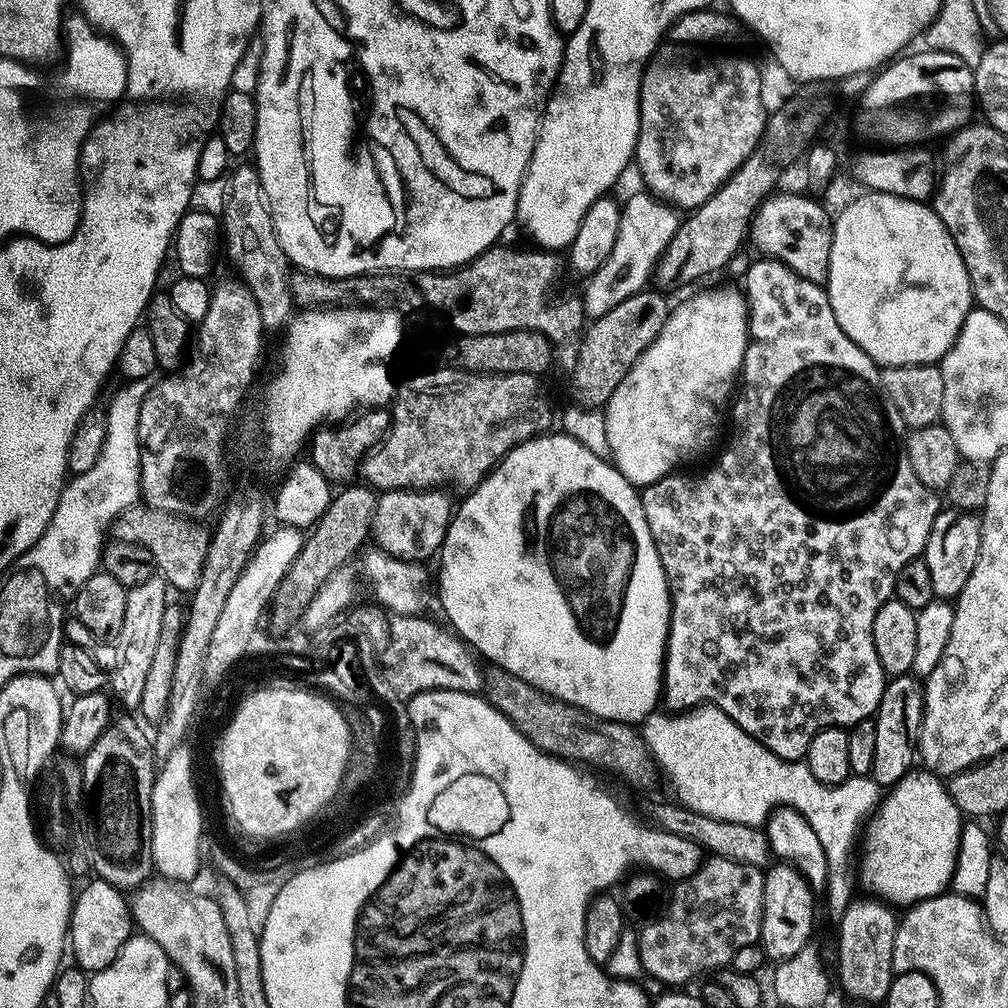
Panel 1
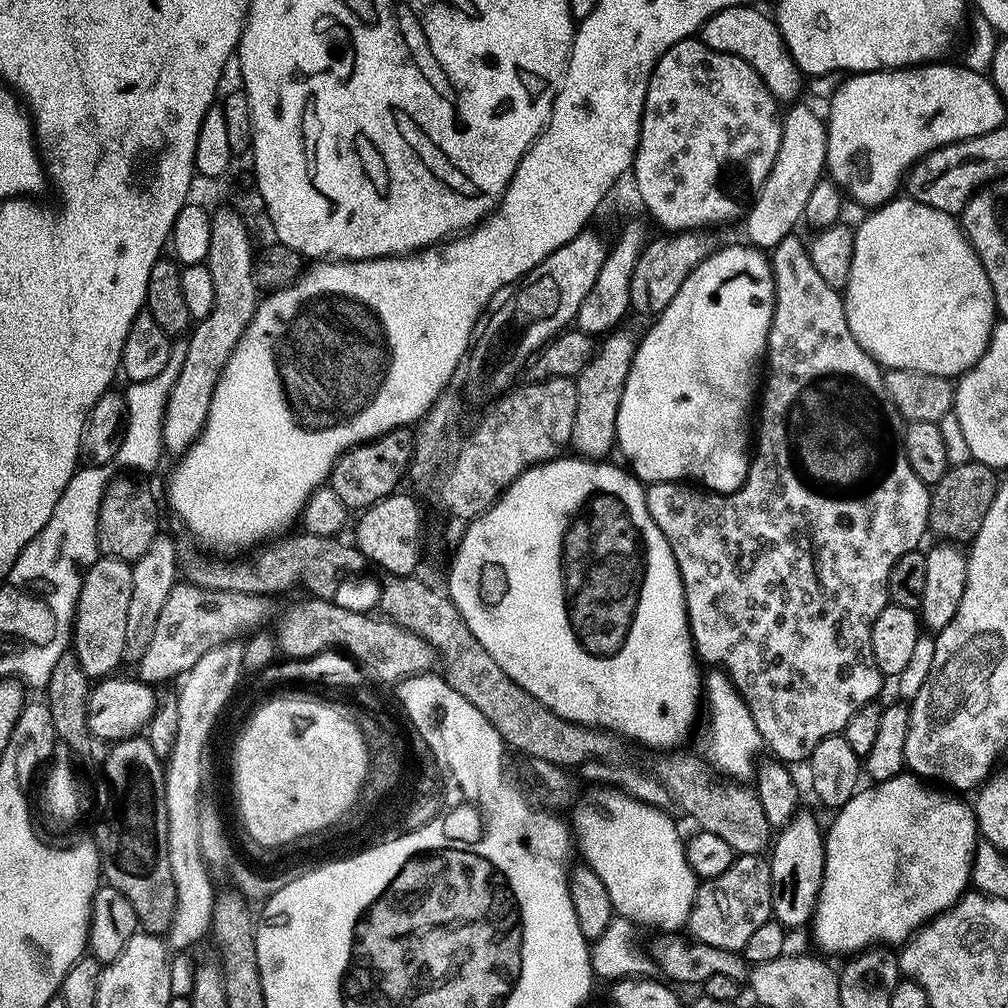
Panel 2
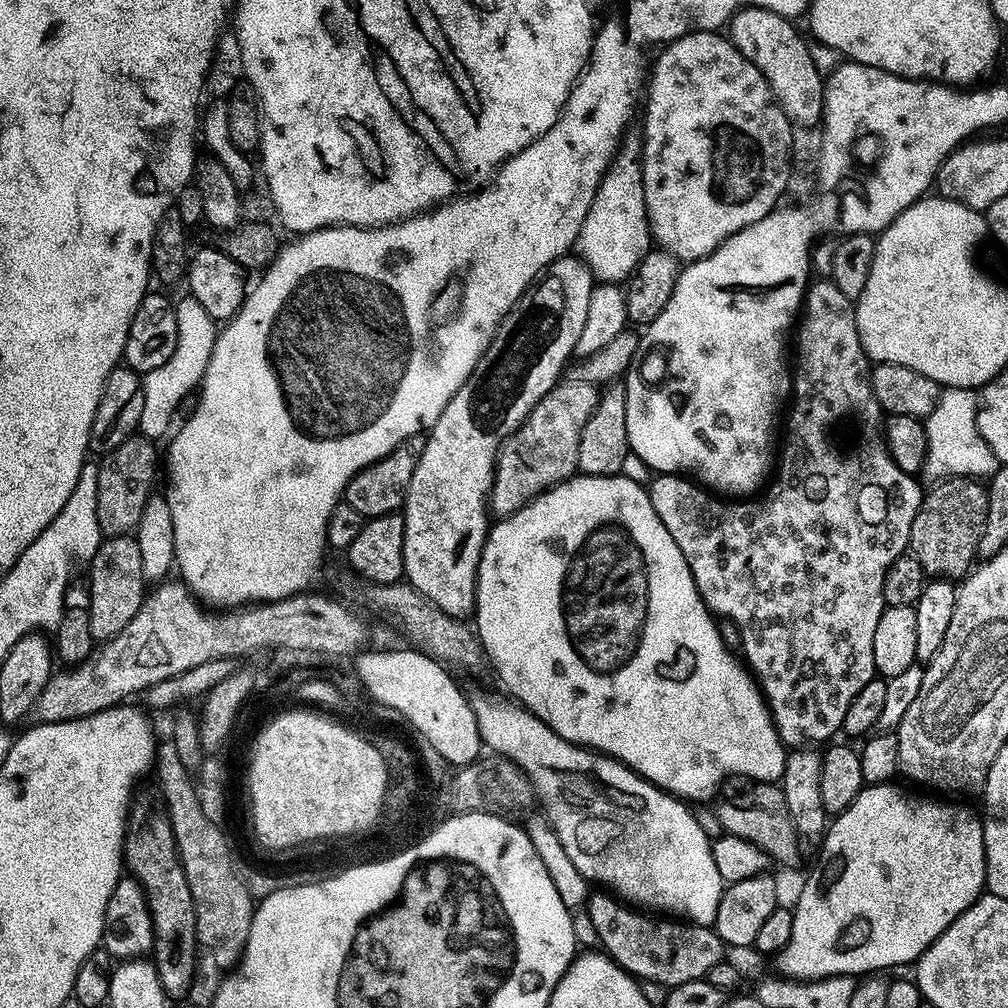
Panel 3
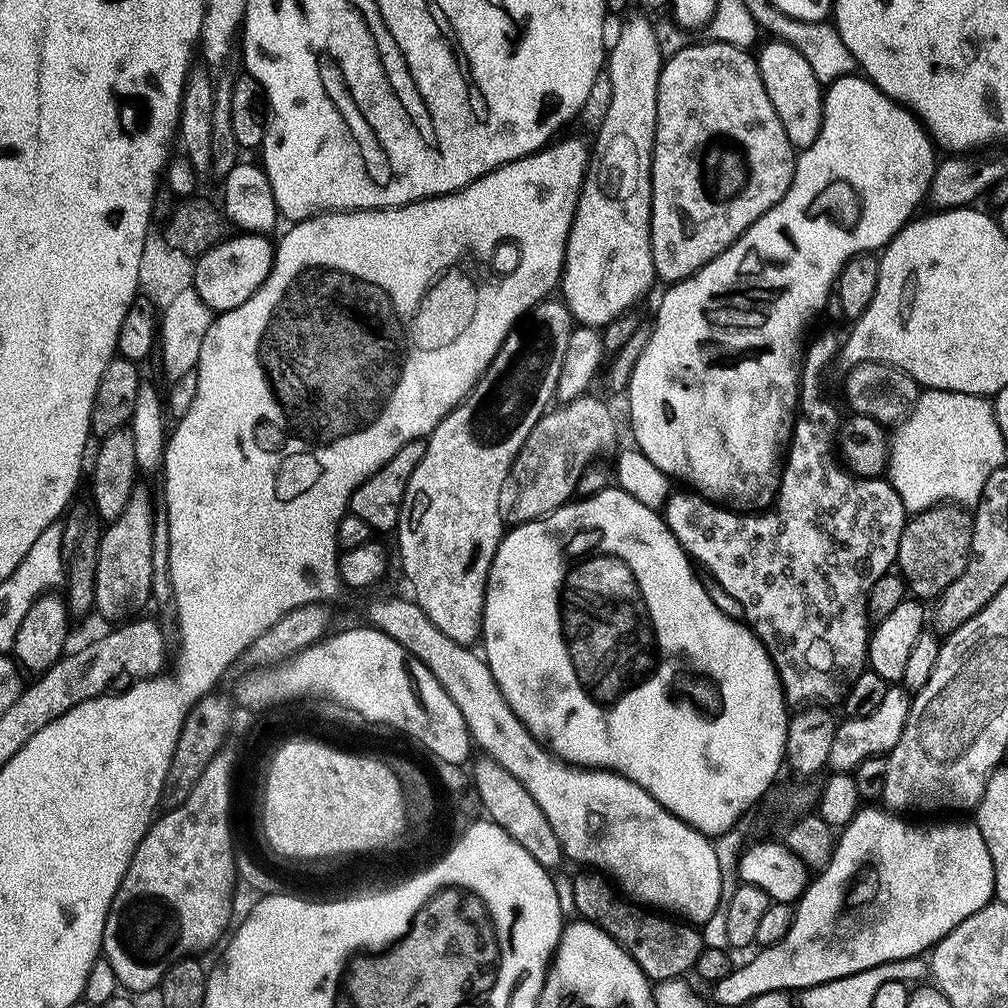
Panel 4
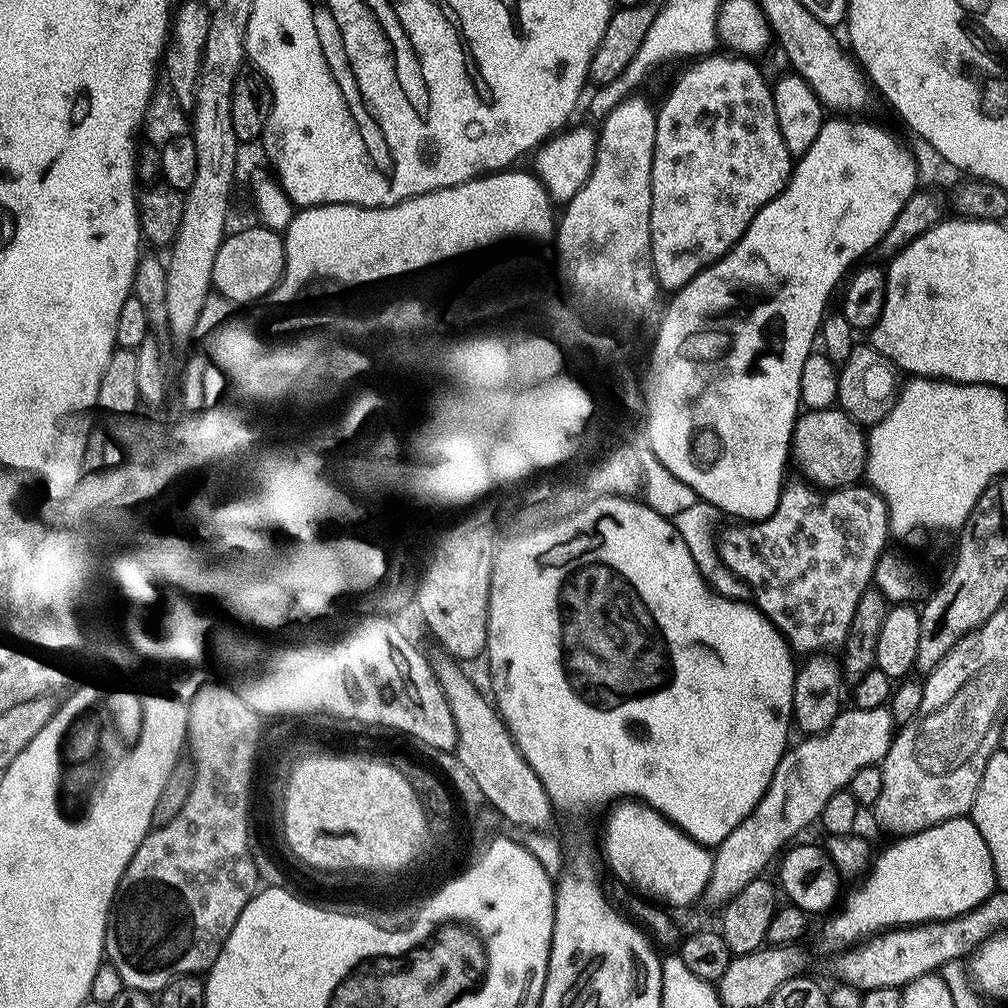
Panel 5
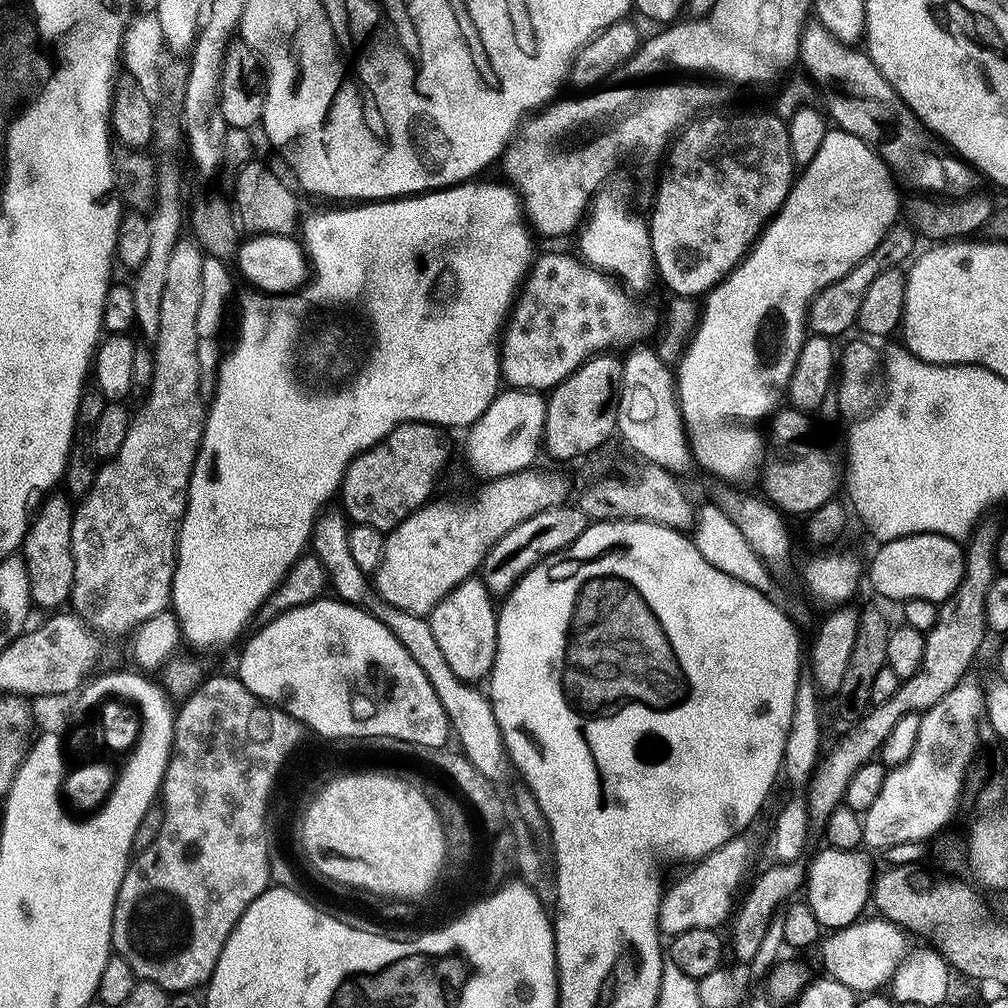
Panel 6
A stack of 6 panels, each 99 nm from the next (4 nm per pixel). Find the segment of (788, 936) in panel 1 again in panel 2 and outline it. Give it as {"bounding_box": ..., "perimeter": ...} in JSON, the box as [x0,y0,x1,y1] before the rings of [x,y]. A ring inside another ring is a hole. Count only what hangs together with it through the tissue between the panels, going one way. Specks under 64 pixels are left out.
{"bounding_box":[771,810,824,930],"perimeter":[[[800,810],[771,841],[772,914],[785,930],[805,927],[812,919],[824,877],[824,837],[815,814]]]}

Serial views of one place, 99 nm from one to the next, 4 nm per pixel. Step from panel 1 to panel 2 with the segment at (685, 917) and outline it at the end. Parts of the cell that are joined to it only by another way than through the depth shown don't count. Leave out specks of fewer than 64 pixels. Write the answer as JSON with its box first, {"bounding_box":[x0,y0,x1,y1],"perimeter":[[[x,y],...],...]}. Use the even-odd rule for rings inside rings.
{"bounding_box":[687,855,773,952],"perimeter":[[[737,855],[722,874],[711,877],[705,886],[697,887],[696,900],[692,904],[692,913],[688,915],[687,931],[695,939],[706,942],[710,946],[718,946],[722,950],[740,952],[750,934],[762,926],[762,922],[773,919],[772,914],[772,865],[763,855]]]}

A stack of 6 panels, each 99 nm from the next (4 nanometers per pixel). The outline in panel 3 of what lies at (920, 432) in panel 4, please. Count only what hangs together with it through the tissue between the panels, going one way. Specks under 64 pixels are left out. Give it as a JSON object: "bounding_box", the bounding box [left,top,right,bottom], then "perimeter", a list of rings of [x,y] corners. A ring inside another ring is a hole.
{"bounding_box":[923,388,997,478],"perimeter":[[[949,388],[941,391],[940,401],[924,424],[924,437],[928,440],[923,467],[925,473],[936,476],[934,478],[988,478],[996,471],[997,458],[976,428],[976,405],[969,389]]]}

